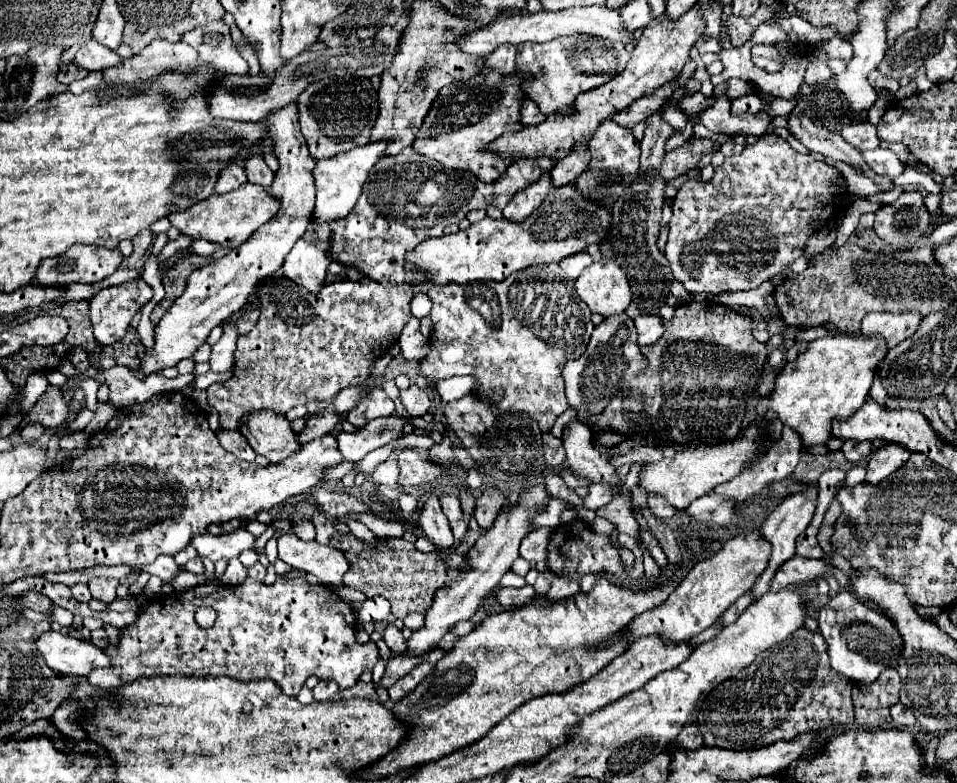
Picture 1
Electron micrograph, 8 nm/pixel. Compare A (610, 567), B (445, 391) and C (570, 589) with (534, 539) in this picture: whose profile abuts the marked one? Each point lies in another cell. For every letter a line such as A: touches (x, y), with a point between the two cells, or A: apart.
A: touches (547, 544)
B: apart
C: apart

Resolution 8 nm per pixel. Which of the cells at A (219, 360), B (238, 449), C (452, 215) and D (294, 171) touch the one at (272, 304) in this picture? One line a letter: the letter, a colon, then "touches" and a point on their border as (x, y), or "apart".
A: touches (234, 352)
B: touches (230, 429)
C: touches (388, 284)
D: touches (260, 281)

